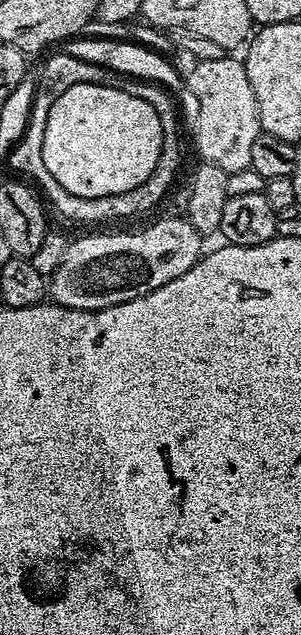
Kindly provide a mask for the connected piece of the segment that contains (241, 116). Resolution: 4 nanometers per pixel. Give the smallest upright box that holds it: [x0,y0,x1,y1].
[184,54,261,172]

